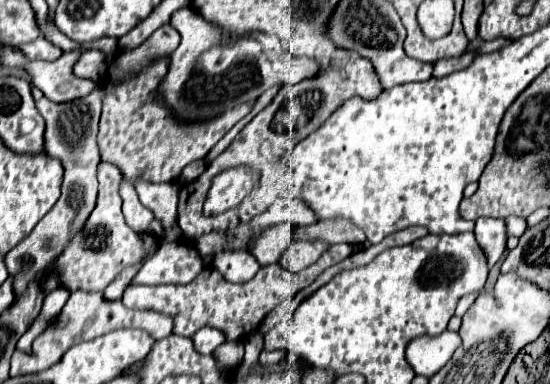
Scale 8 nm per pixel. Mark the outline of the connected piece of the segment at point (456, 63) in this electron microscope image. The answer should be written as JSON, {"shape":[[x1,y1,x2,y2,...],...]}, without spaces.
{"shape":[[468,50,466,54,462,54,462,56,458,56,458,58,442,58,442,60,438,60,438,62,434,64,432,76,434,76,434,78,444,78,444,76,456,72,456,70,466,68,474,58,476,58,476,54,470,52,470,50]]}

